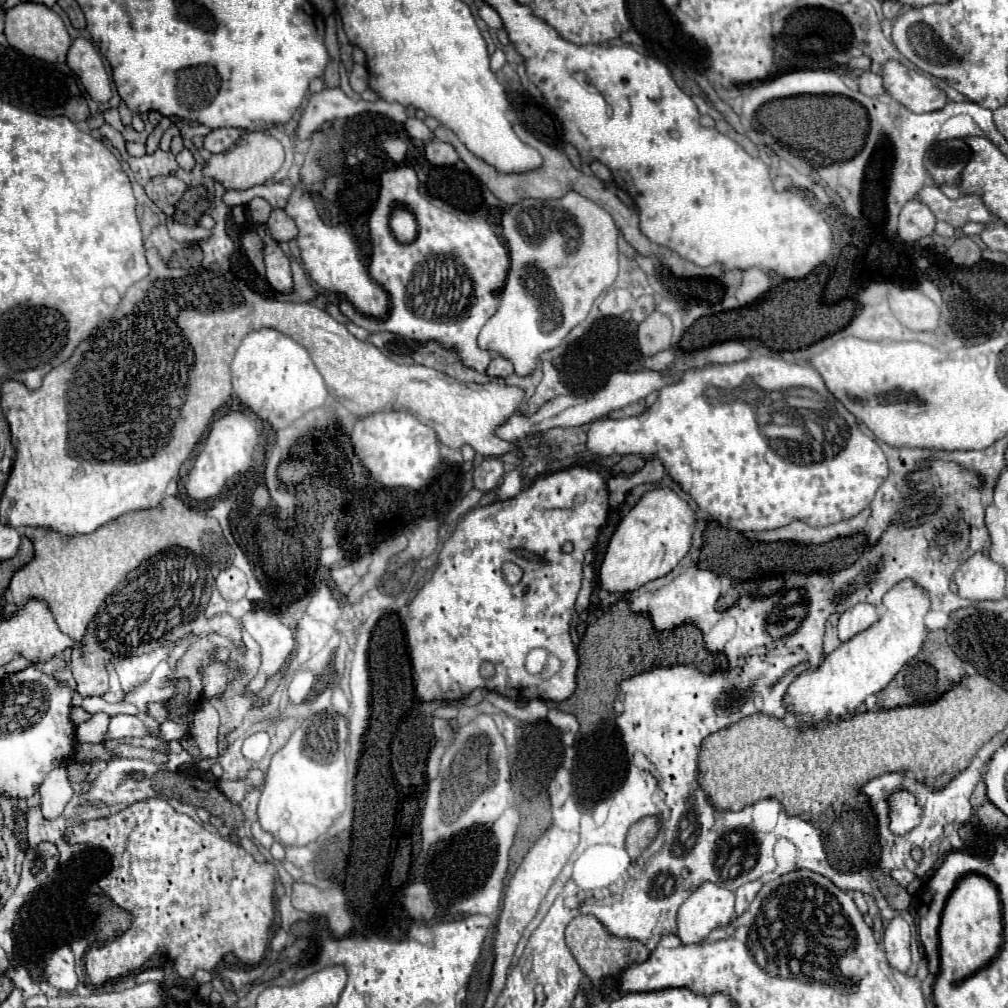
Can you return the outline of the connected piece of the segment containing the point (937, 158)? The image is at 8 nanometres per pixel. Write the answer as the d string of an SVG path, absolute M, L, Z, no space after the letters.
M939 140L925 154L925 168L935 180L935 186L959 186L961 170L971 158L971 150L963 140Z

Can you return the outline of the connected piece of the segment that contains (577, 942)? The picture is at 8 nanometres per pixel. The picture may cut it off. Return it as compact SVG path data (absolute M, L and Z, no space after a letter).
M577 916L575 920L571 920L567 930L565 930L565 940L567 940L567 946L569 946L575 962L579 964L579 968L585 972L585 976L591 982L589 992L591 992L593 1002L601 1002L601 1000L607 998L601 992L603 982L607 978L617 978L625 968L629 968L633 964L639 964L639 962L645 962L649 958L649 950L641 942L621 940L621 938L611 936L607 932L607 928L593 916Z

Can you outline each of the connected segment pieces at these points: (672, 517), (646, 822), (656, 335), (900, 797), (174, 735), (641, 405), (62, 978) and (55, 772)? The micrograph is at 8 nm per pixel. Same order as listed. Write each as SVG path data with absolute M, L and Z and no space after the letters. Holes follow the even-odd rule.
M669 488L643 494L643 498L623 516L613 532L603 564L599 568L599 584L607 592L633 592L639 586L669 574L689 552L695 512L689 504Z
M643 818L643 820L639 820L637 824L631 826L631 830L627 834L627 852L629 852L631 858L637 858L645 850L643 846L651 844L651 840L657 834L655 826L659 826L657 818ZM649 826L653 826L653 828L649 828Z
M653 312L645 322L639 324L637 330L637 344L641 354L647 358L669 348L671 336L673 336L671 320L661 312Z
M897 792L889 796L891 806L891 832L893 834L905 834L913 826L919 824L921 808L917 806L917 800L911 792Z
M173 720L163 722L159 728L161 728L161 738L165 742L169 742L169 740L181 740L181 738L185 738L189 734L189 728L185 724L177 724Z
M635 402L635 404L629 404L629 406L621 408L621 410L613 410L613 412L609 414L609 418L627 418L627 416L637 416L637 414L641 414L643 410L645 410L645 402Z
M61 946L47 954L45 958L45 978L49 984L63 992L73 992L79 986L79 976L75 972L75 960L69 946Z
M55 760L53 770L47 774L47 778L39 790L41 790L43 816L49 820L61 816L65 804L69 802L69 798L73 794L73 788L67 780L67 762Z

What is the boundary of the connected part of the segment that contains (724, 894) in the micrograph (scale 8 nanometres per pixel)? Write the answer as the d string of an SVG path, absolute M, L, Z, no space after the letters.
M705 882L677 912L677 936L683 944L695 944L709 936L711 930L727 926L733 918L733 892Z

